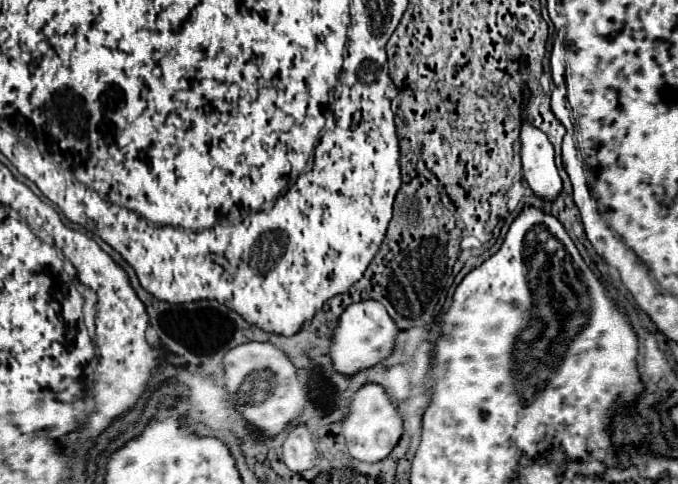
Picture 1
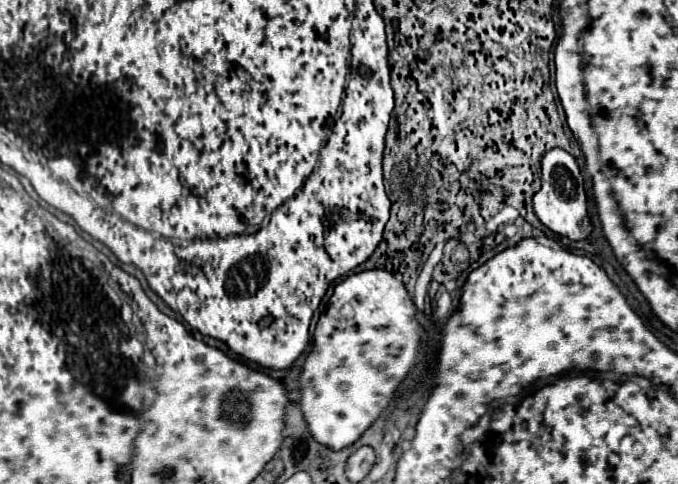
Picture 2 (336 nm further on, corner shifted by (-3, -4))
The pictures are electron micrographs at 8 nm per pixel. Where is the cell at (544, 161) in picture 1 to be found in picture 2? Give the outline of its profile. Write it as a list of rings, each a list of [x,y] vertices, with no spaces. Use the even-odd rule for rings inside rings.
[[[552,148],[548,150],[542,160],[542,186],[534,194],[532,204],[538,220],[550,228],[552,232],[566,236],[570,240],[582,240],[590,232],[590,222],[588,222],[588,210],[586,210],[586,192],[584,192],[584,180],[580,176],[580,168],[566,150],[562,148]]]

